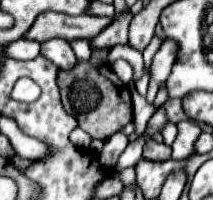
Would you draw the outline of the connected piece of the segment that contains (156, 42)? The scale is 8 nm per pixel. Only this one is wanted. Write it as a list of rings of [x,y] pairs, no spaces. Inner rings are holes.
[[[154,36],[151,40],[150,44],[145,48],[143,55],[144,66],[150,74],[150,64],[152,58],[154,57],[156,51],[158,51],[159,47],[162,44],[162,40],[159,37]]]

